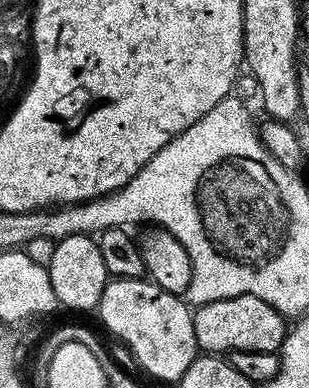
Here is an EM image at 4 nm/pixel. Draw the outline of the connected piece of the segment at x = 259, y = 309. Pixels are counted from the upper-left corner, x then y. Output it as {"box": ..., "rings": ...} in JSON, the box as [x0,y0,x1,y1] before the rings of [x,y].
{"box":[193,295,287,353],"rings":[[[240,295],[227,297],[223,301],[211,301],[200,304],[193,311],[195,325],[195,341],[198,348],[205,353],[228,353],[230,351],[275,351],[280,352],[281,343],[287,334],[287,319],[281,315],[267,301],[259,301],[259,297]]]}

